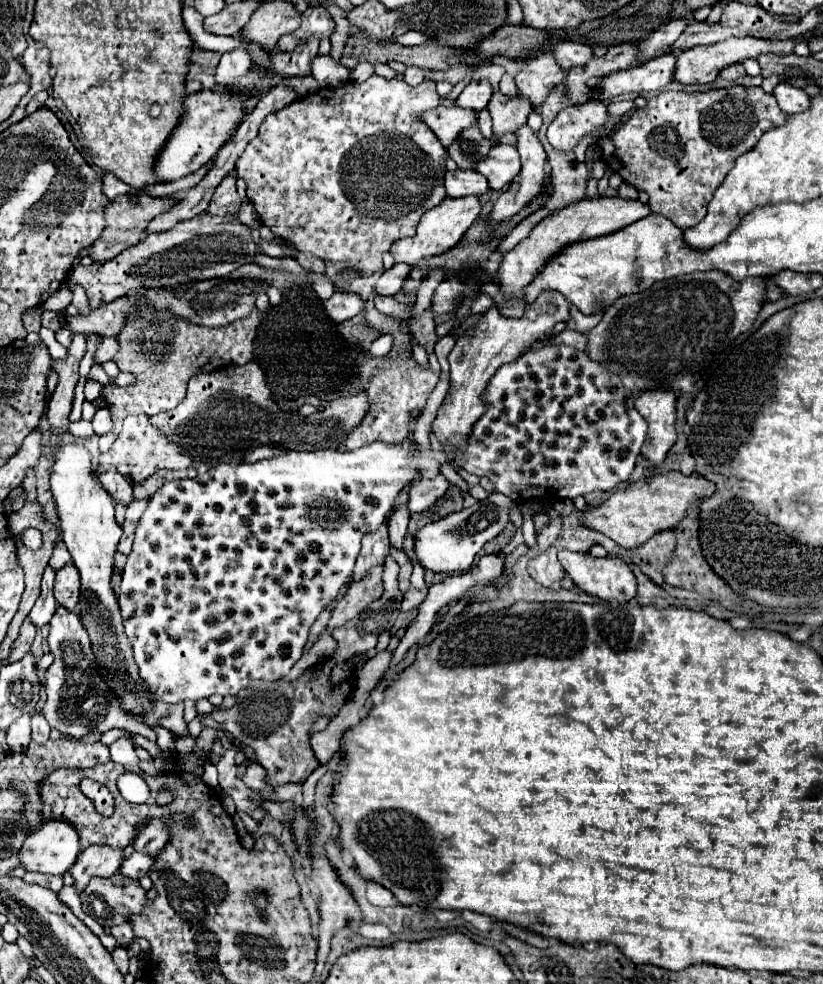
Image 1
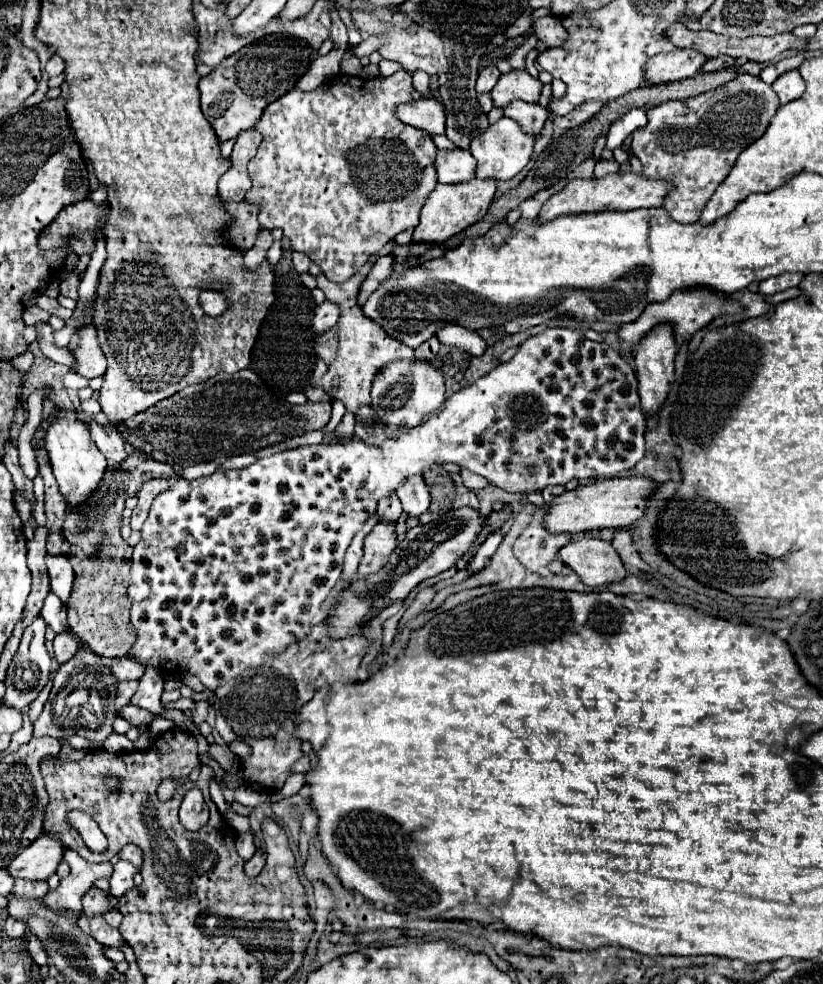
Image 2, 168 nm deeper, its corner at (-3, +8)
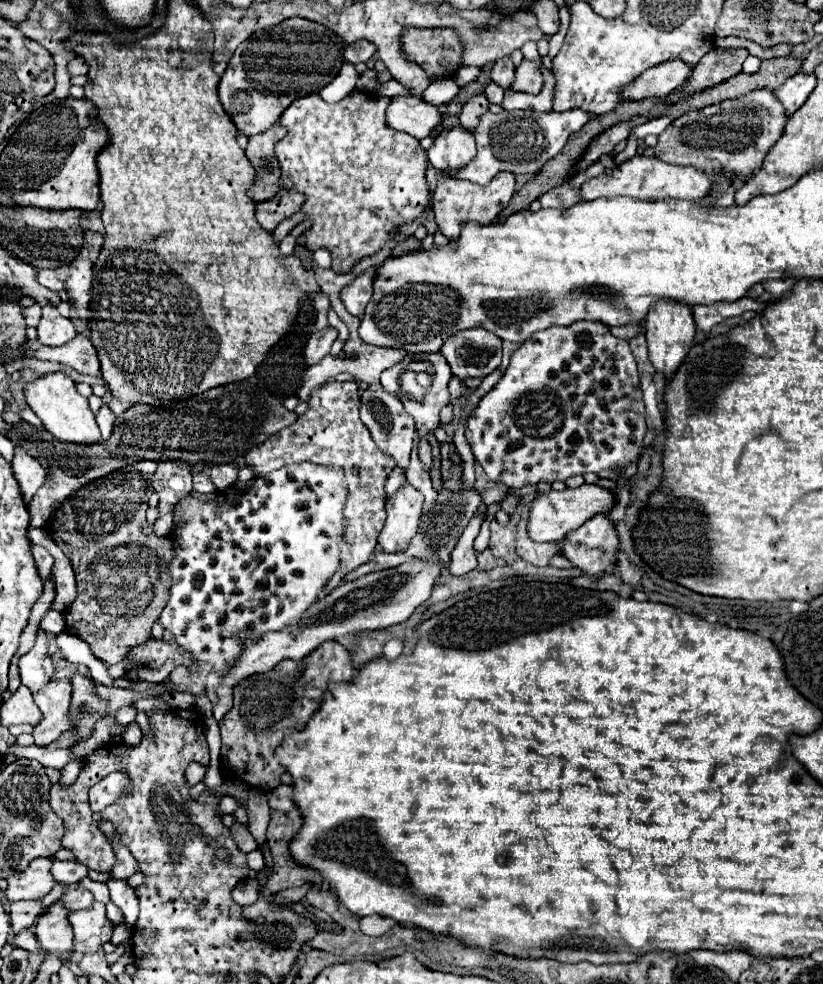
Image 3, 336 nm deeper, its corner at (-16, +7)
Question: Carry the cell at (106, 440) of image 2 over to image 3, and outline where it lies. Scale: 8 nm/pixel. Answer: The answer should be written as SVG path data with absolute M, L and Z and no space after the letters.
M104 403L100 407L100 411L96 413L96 423L100 427L100 433L102 433L102 439L108 439L112 435L112 429L114 429L114 419L116 415L110 411L110 407Z

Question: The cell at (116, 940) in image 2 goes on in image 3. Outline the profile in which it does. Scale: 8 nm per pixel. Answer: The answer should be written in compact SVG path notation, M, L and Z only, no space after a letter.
M94 903L90 909L70 911L68 923L74 933L74 951L76 953L94 953L110 941L114 923L106 917L104 903Z

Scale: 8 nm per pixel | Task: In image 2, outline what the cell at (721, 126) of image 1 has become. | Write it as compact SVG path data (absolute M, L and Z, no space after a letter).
M739 74L735 80L717 86L715 90L709 90L707 94L697 94L695 98L687 98L683 102L661 102L659 106L653 106L647 110L647 126L637 128L633 132L631 152L641 160L643 164L643 176L653 180L667 180L671 184L669 194L663 198L663 208L671 214L677 222L697 222L701 216L703 206L713 196L717 186L725 180L725 176L731 172L737 156L745 146L761 138L761 134L767 130L771 118L775 116L779 108L779 98L775 90L765 84L759 76L751 74Z

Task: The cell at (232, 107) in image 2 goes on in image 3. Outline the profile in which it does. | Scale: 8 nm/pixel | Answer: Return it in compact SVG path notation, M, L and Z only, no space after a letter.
M300 17L286 19L280 25L270 27L270 29L260 29L254 35L250 35L244 43L240 43L240 47L234 51L228 63L228 69L224 71L220 79L220 87L218 87L220 101L226 113L236 123L240 133L248 137L264 133L270 125L278 123L280 115L288 109L292 101L304 95L318 93L338 75L340 67L344 65L344 47L346 43L334 31L328 31L328 27L308 21L308 19L300 19Z

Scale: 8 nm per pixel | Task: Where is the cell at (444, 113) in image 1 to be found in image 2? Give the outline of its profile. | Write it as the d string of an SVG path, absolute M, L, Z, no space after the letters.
M421 98L415 102L407 102L397 110L399 120L421 128L429 134L445 134L445 110L443 104L435 98Z

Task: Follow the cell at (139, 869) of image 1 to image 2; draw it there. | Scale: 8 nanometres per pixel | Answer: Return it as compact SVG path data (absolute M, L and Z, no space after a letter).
M119 860L115 864L115 870L113 870L113 876L111 876L111 896L115 898L121 898L127 890L133 888L133 876L139 872L137 866L131 866L131 862L123 862Z

